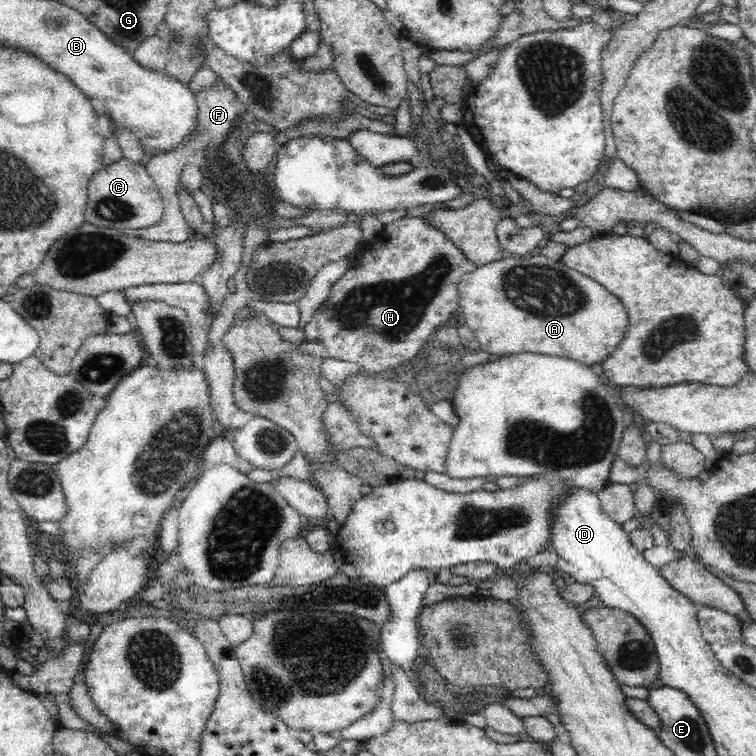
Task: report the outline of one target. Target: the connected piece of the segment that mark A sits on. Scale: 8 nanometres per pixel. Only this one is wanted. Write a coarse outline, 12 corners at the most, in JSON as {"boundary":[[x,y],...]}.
{"boundary":[[506,255],[457,289],[480,350],[591,367],[626,308],[546,256]]}

